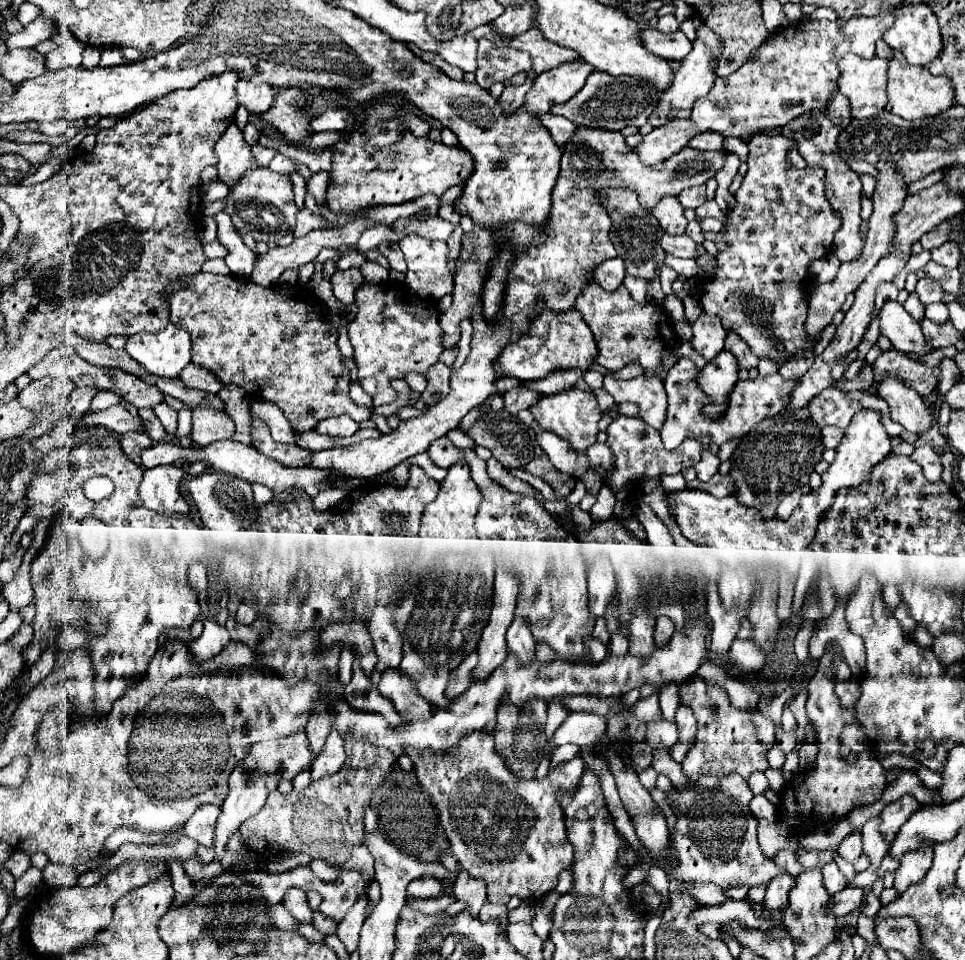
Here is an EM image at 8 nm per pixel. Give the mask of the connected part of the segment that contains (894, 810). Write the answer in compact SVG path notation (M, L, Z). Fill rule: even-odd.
M903 795L897 801L889 803L883 811L881 811L881 819L883 819L883 835L887 835L887 841L891 843L893 837L897 835L897 831L905 825L905 821L909 819L911 813L919 811L921 803L911 797L911 795Z

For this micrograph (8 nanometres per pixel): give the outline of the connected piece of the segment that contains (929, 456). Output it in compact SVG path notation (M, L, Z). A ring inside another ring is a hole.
M929 445L917 447L917 449L913 451L911 459L922 467L923 474L929 483L939 483L939 481L941 481L943 465L941 465L939 455L937 455Z

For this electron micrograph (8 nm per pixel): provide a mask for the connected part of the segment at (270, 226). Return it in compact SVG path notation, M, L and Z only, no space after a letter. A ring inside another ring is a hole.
M269 167L247 171L235 185L229 187L225 203L225 213L231 215L231 221L239 229L239 235L243 235L243 227L247 227L251 231L267 233L273 239L281 239L295 229L295 211L297 205L293 201L293 187L289 177L275 173Z

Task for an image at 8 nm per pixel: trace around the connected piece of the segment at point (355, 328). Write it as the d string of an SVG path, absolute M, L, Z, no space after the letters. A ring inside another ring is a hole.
M363 283L355 291L355 305L357 305L357 315L353 321L349 321L347 331L349 331L349 341L355 351L355 363L359 371L359 381L363 389L371 395L373 407L379 405L389 405L397 399L397 391L393 389L391 381L393 379L403 379L407 373L421 373L427 375L429 367L433 367L443 351L443 329L439 325L439 309L431 305L431 301L419 299L411 295L409 291L385 283L385 285L375 285L375 283Z

